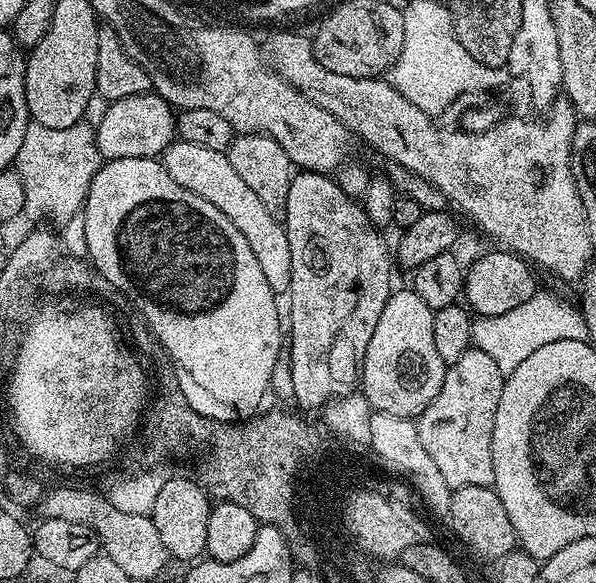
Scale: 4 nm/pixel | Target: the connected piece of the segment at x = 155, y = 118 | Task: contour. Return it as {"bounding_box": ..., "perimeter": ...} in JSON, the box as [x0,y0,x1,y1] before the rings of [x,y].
{"bounding_box":[96,90,177,161],"perimeter":[[[150,90],[143,94],[131,94],[131,98],[119,98],[108,105],[109,108],[101,116],[101,121],[96,121],[97,149],[102,161],[118,160],[119,158],[157,158],[173,143],[177,136],[177,117],[173,105],[164,98]]]}

